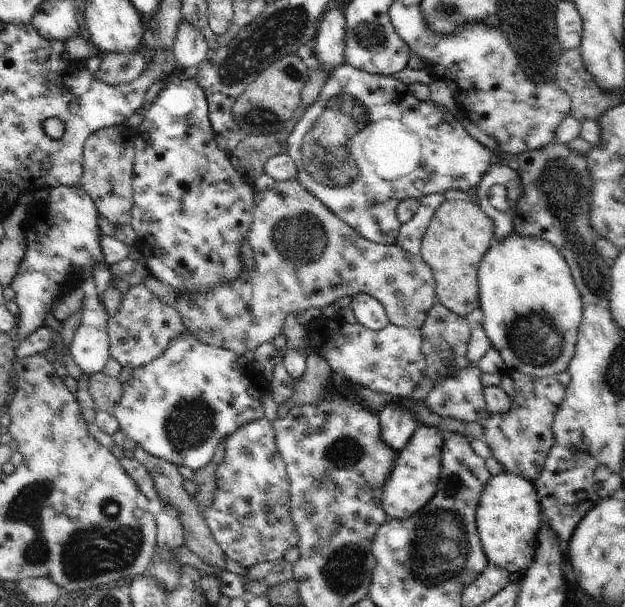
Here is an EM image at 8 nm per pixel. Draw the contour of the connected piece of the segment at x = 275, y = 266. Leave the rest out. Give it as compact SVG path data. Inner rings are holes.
M298 180L276 182L273 189L255 192L253 220L246 240L251 245L254 254L255 263L251 269L247 269L243 264L239 279L235 279L233 283L219 285L219 287L215 287L215 289L209 291L209 293L179 294L178 300L175 303L175 307L179 311L179 315L181 315L181 320L183 321L183 325L185 325L186 331L193 333L193 335L195 335L202 343L216 346L217 348L235 351L237 355L243 355L246 351L253 352L253 349L260 347L263 343L273 342L275 337L283 333L283 325L287 316L303 313L310 308L322 310L325 307L329 307L332 303L335 303L338 299L341 299L341 297L353 297L360 294L371 295L371 297L377 299L377 302L380 302L383 305L383 308L387 313L387 318L391 324L415 329L420 329L423 326L431 307L434 307L438 303L436 300L433 271L431 271L431 267L425 264L425 261L423 261L419 254L409 255L405 249L401 249L401 247L395 244L377 244L373 241L369 241L369 239L366 239L363 235L359 235L351 225L348 225L345 221L341 221L337 215L334 215L329 211L315 195L311 195L309 191L306 191Z

